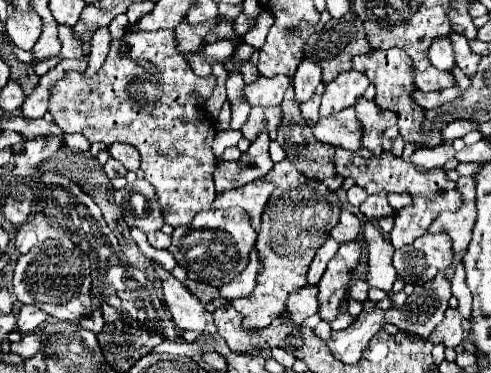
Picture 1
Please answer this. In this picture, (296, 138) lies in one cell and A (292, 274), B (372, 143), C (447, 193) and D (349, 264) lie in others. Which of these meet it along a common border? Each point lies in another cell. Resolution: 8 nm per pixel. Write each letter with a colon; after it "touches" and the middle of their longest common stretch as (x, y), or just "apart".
A: touches (309, 177)
B: apart
C: touches (334, 165)
D: apart

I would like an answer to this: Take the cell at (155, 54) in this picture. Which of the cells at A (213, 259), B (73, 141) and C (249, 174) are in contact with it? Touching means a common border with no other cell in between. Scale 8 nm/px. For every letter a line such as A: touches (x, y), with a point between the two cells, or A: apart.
A: touches (193, 218)
B: touches (79, 134)
C: touches (212, 179)

